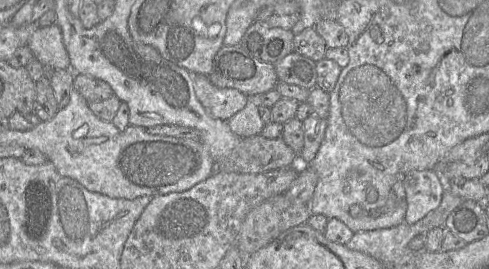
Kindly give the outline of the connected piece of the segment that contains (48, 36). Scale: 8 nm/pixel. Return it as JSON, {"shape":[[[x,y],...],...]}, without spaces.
{"shape":[[[56,23],[46,27],[37,26],[30,35],[27,46],[47,70],[70,69],[62,31]]]}

